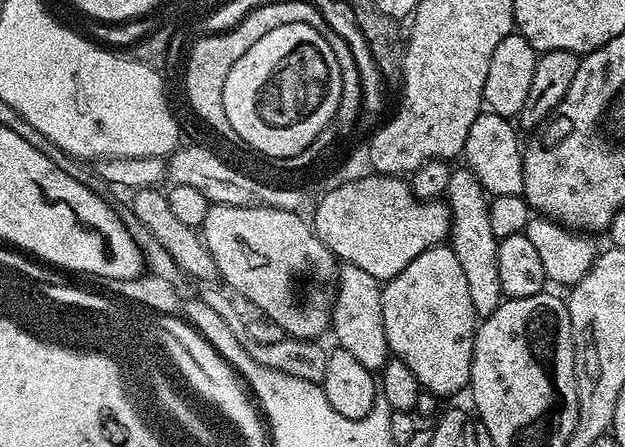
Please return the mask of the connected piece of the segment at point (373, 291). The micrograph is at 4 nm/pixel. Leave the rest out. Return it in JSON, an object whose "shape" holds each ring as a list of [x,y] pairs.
{"shape":[[[342,264],[335,282],[331,314],[331,333],[337,336],[336,344],[351,355],[355,355],[355,359],[359,359],[363,367],[374,371],[380,371],[391,356],[383,331],[382,288],[382,282],[367,275],[367,271],[354,265]]]}

